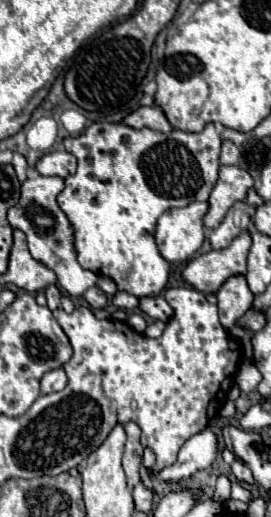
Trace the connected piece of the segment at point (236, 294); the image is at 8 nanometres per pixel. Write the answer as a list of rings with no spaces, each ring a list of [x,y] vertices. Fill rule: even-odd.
[[[237,275],[229,279],[219,291],[217,291],[217,307],[219,307],[219,319],[221,325],[229,331],[232,337],[243,342],[251,342],[251,336],[243,328],[237,326],[237,321],[245,315],[245,311],[253,303],[253,293],[249,291],[245,277]]]

